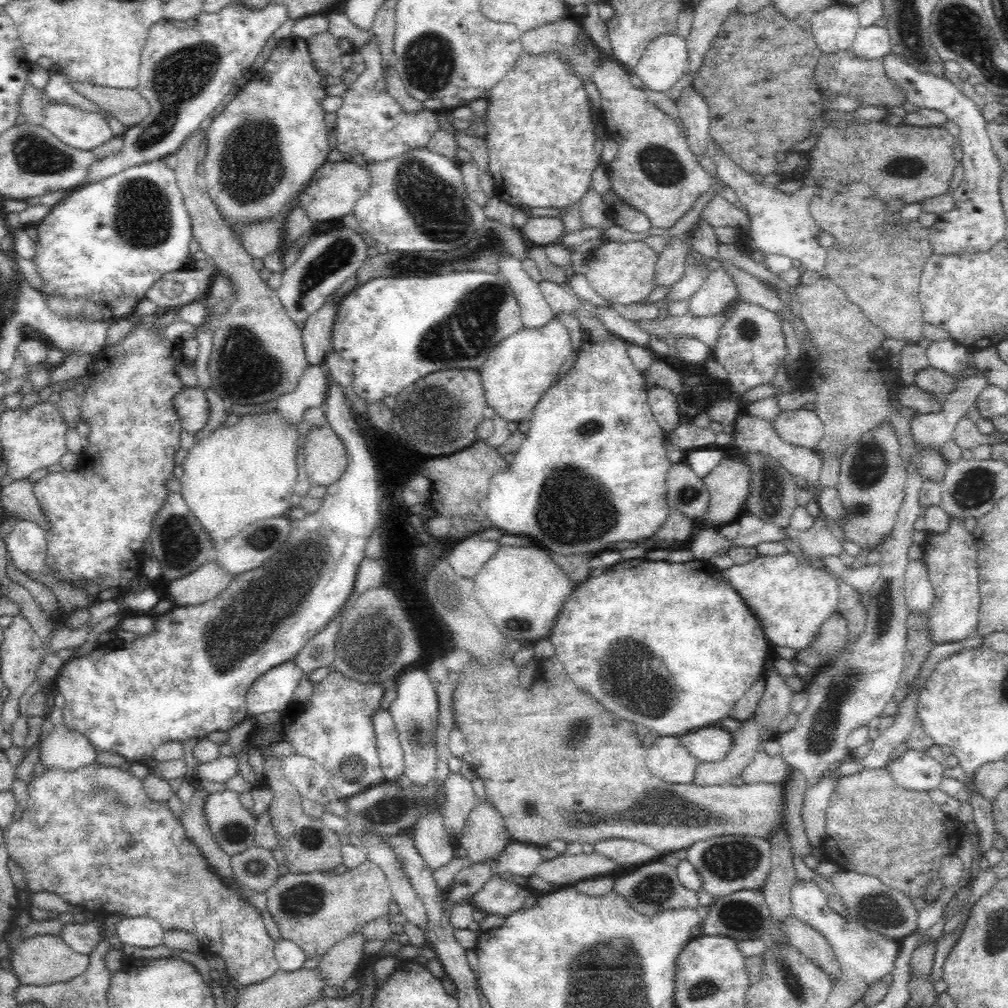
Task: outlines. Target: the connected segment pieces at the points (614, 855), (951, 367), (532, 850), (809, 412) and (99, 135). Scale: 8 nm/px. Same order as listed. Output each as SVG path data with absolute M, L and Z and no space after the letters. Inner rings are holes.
M608 838L593 844L594 853L610 858L619 865L637 864L660 858L657 849L646 846L642 841L624 838Z
M952 339L933 341L927 348L930 367L940 369L944 373L960 377L959 372L968 368L966 345Z
M510 842L497 856L498 870L510 872L514 876L530 877L535 874L536 867L542 862L540 846L528 843Z
M811 406L782 410L772 423L776 434L784 442L812 450L824 434L824 425Z
M68 103L45 104L42 125L64 144L84 151L92 151L115 136L102 111L86 112Z

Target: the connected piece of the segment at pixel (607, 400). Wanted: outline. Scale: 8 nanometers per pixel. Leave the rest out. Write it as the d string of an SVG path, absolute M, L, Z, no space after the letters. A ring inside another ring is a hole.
M578 298L579 305L575 310L575 318L580 323L583 336L581 345L575 352L578 356L574 365L563 378L554 385L550 386L544 392L542 398L538 400L530 416L530 429L526 434L527 438L521 444L520 448L514 453L512 464L504 472L492 476L490 480L489 494L486 499L486 520L492 523L492 527L501 529L508 535L528 536L538 546L548 552L554 552L561 556L570 556L570 554L584 554L584 552L593 552L598 554L604 548L614 542L640 542L643 539L654 536L669 516L669 505L667 504L668 492L666 486L666 474L672 466L672 462L666 455L664 442L666 440L660 425L656 422L650 404L648 404L647 392L650 386L644 380L645 375L638 370L628 356L628 345L622 337L610 333L602 320L596 313L596 307L589 301Z

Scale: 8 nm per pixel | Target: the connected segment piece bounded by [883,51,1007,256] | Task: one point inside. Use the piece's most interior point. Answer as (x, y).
(977, 222)

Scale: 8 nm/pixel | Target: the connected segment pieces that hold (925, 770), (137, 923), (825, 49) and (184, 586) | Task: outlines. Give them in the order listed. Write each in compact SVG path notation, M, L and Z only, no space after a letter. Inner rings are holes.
M908 749L902 756L884 765L896 784L908 790L931 791L938 788L945 778L944 766L920 750Z
M123 916L116 923L115 933L123 944L130 947L154 948L164 944L164 928L150 917Z
M830 5L810 15L814 41L822 53L837 54L850 49L860 27L855 8L849 5Z
M208 562L195 572L168 584L168 599L174 606L196 606L216 598L234 577L222 571L216 562Z

